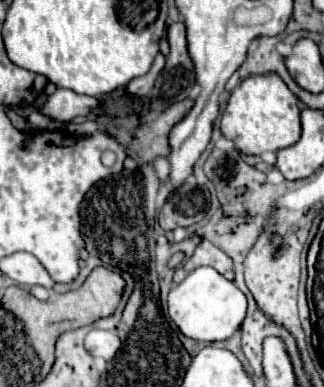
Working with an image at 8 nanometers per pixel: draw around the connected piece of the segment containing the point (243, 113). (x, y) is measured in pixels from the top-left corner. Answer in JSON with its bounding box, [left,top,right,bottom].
[220,73,300,155]

